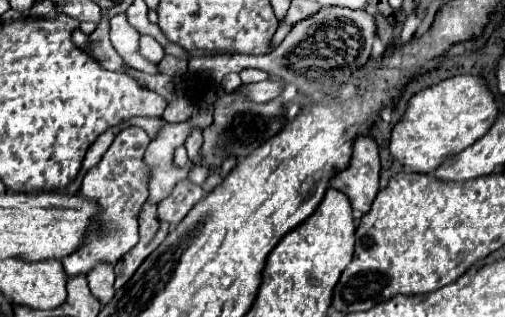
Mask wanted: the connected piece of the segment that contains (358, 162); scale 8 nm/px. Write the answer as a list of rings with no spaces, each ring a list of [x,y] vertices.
[[[357,136],[353,140],[353,156],[349,166],[333,176],[329,186],[341,190],[359,212],[367,212],[379,190],[379,154],[377,142],[371,136]]]

